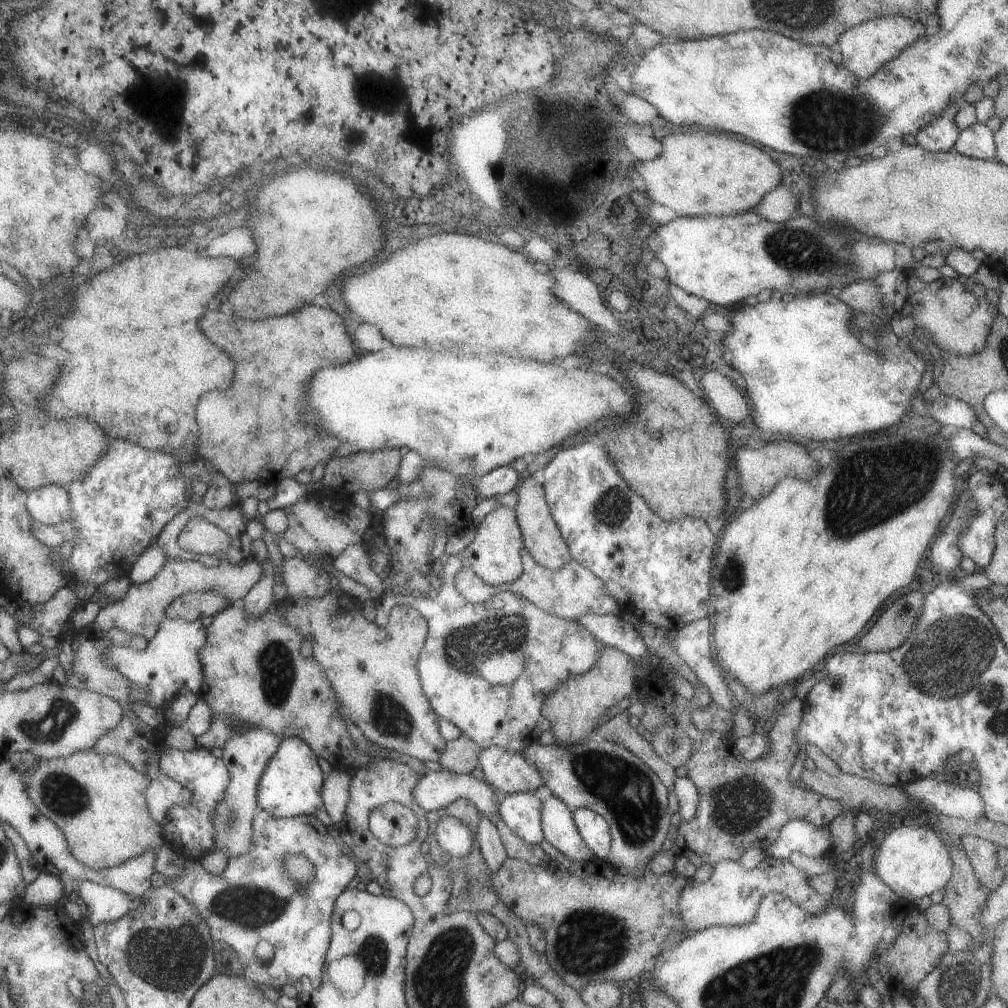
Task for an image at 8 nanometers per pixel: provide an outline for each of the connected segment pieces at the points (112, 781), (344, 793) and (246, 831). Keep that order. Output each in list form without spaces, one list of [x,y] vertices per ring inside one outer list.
[[[92,748],[67,758],[38,758],[21,774],[29,800],[63,832],[71,856],[93,870],[119,866],[165,842],[163,828],[152,820],[143,797],[149,781],[123,758],[95,754]]]
[[[332,769],[327,776],[325,775],[321,798],[332,824],[337,824],[343,818],[349,798],[349,782],[350,774],[347,771]]]
[[[248,729],[244,733],[232,736],[225,742],[221,749],[220,759],[226,766],[229,775],[229,784],[225,788],[223,800],[217,802],[215,814],[213,814],[213,850],[223,852],[225,858],[235,858],[245,854],[251,848],[251,832],[253,815],[257,809],[257,786],[259,778],[265,770],[267,762],[275,754],[277,746],[281,741],[281,736],[273,734],[267,729]]]

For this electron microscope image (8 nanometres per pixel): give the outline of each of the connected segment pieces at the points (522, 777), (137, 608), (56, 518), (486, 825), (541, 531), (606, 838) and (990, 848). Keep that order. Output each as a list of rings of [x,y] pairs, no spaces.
[[[490,746],[480,749],[478,757],[485,782],[504,795],[533,792],[543,785],[535,766],[518,752]]]
[[[168,559],[161,570],[143,584],[131,583],[129,590],[119,602],[112,602],[101,607],[94,620],[85,628],[86,631],[117,629],[131,636],[140,636],[147,642],[157,634],[157,628],[165,620],[165,609],[177,596],[186,592],[214,592],[221,594],[230,603],[239,604],[247,591],[259,582],[261,568],[252,559],[243,566],[235,566],[228,559],[220,559],[215,567],[206,567],[197,561]]]
[[[45,485],[26,491],[27,512],[34,521],[56,525],[71,520],[71,504],[69,494],[59,485]]]
[[[479,815],[477,830],[473,834],[487,868],[491,873],[497,872],[507,858],[497,828],[487,818]]]
[[[529,475],[519,486],[516,486],[515,491],[518,498],[517,506],[514,506],[515,520],[519,526],[524,547],[539,566],[552,571],[563,568],[567,562],[571,562],[571,558],[567,545],[563,542],[559,529],[551,516],[543,487]]]
[[[574,808],[571,814],[579,836],[589,846],[595,859],[604,859],[609,854],[611,842],[607,822],[588,808]]]
[[[973,834],[963,835],[959,840],[979,882],[990,891],[996,889],[1004,877],[997,864],[999,846]]]

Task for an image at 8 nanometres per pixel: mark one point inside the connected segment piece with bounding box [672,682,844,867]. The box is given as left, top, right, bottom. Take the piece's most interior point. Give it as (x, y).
(743, 804)

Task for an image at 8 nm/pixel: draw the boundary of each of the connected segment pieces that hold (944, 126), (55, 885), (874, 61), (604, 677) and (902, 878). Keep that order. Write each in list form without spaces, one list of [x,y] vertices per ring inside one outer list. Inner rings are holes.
[[[951,102],[947,106],[947,110],[943,110],[943,114],[940,114],[937,120],[933,120],[927,126],[923,126],[917,134],[914,134],[917,145],[929,152],[952,150],[960,131],[953,120],[959,102]]]
[[[38,872],[37,878],[24,885],[21,901],[33,906],[54,906],[63,901],[64,885],[53,874]]]
[[[903,16],[875,18],[869,22],[857,24],[839,36],[839,42],[837,42],[839,54],[841,54],[839,61],[843,64],[843,68],[847,68],[857,78],[869,78],[883,62],[889,62],[891,58],[895,58],[905,46],[925,36],[927,31],[928,29],[920,22],[907,20]]]
[[[603,645],[591,670],[571,676],[548,694],[540,711],[549,722],[555,744],[564,747],[585,741],[587,735],[606,720],[603,712],[611,706],[623,705],[623,700],[627,700],[633,690],[634,671],[634,659],[612,646]]]
[[[892,823],[884,838],[877,841],[875,848],[873,873],[903,901],[912,903],[921,896],[929,896],[937,890],[943,891],[951,878],[953,868],[945,843],[925,825],[904,826]]]

